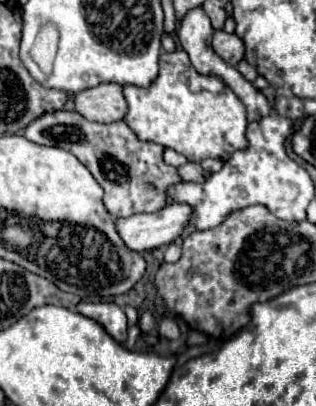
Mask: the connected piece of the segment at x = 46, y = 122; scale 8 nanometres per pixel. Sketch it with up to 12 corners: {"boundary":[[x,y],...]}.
{"boundary":[[44,113],[24,137],[66,149],[112,217],[160,211],[180,181],[124,121]]}

